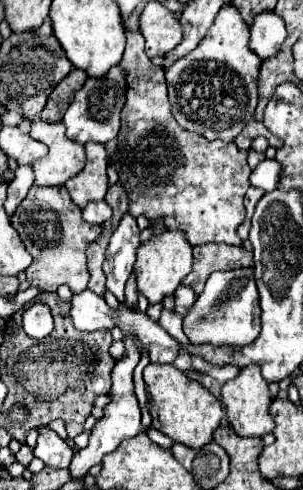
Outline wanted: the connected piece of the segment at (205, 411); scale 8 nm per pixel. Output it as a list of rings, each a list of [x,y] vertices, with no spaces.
[[[148,364],[144,368],[144,382],[154,430],[166,434],[174,442],[186,444],[196,450],[212,442],[212,434],[220,426],[224,410],[222,404],[200,382],[188,378],[172,364]]]

